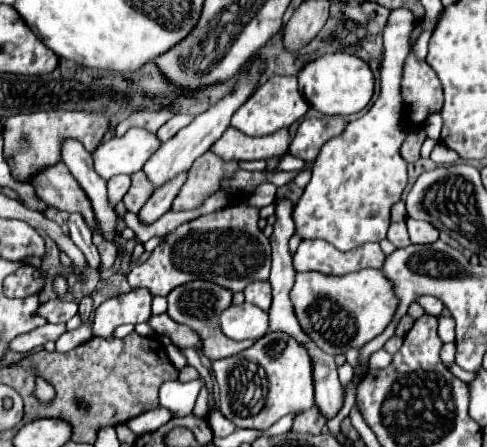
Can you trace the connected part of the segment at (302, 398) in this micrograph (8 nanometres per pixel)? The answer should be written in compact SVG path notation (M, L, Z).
M268 332L264 338L256 340L250 348L244 350L248 360L256 360L260 368L264 368L264 376L268 376L268 400L264 400L264 408L260 412L228 412L228 420L238 428L270 428L276 420L286 414L300 414L314 406L314 364L306 346L300 344L286 332Z

